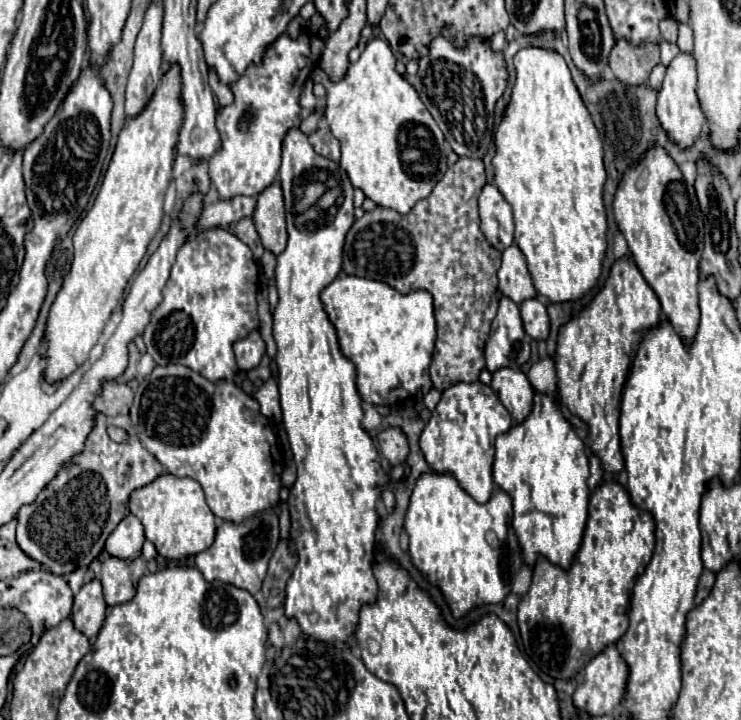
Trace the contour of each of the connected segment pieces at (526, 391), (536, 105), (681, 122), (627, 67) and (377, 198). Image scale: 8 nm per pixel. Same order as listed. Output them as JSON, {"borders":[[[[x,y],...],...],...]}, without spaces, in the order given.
{"borders":[[[[504,367],[492,373],[490,387],[496,391],[500,403],[508,409],[514,423],[522,423],[532,413],[534,389],[522,371]]],[[[522,49],[514,57],[516,85],[512,101],[496,129],[496,157],[492,159],[496,171],[496,187],[512,207],[514,215],[514,243],[526,257],[538,295],[550,303],[578,301],[590,293],[602,275],[602,261],[608,247],[608,223],[604,209],[604,153],[600,135],[584,107],[580,93],[570,77],[566,61],[544,49]]],[[[678,53],[672,59],[672,63],[668,65],[662,89],[658,93],[656,115],[658,115],[662,129],[668,133],[668,137],[674,145],[678,145],[680,149],[690,149],[696,143],[698,135],[702,133],[704,113],[702,113],[698,97],[696,97],[696,61],[692,55]]],[[[618,41],[612,49],[610,69],[618,81],[624,85],[646,85],[650,71],[660,63],[660,49],[652,45],[632,47]]],[[[374,39],[366,45],[360,59],[348,67],[340,83],[332,83],[324,73],[316,81],[328,91],[324,115],[332,135],[342,145],[340,167],[346,171],[352,187],[362,189],[378,207],[408,215],[418,201],[432,193],[434,185],[444,177],[448,163],[440,127],[414,87],[394,71],[394,63],[396,59],[388,43]]]]}

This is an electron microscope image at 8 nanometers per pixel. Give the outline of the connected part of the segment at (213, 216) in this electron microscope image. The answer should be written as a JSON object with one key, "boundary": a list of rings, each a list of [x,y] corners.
{"boundary":[[[234,197],[230,201],[216,201],[202,209],[196,231],[210,227],[230,227],[244,217],[252,217],[256,209],[254,197]]]}

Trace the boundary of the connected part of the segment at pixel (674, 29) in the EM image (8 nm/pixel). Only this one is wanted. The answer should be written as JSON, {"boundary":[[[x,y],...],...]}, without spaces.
{"boundary":[[[664,19],[664,23],[660,23],[660,29],[662,29],[662,35],[668,43],[676,43],[678,39],[678,23],[674,19]]]}

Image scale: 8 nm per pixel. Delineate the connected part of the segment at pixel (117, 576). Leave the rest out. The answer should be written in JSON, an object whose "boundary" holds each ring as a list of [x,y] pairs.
{"boundary":[[[108,557],[108,559],[102,563],[100,575],[96,577],[96,579],[102,583],[106,605],[108,605],[108,607],[114,607],[114,605],[132,601],[134,595],[136,595],[136,589],[138,589],[138,581],[140,581],[144,575],[146,575],[146,563],[144,563],[142,557],[136,557],[132,563],[124,563],[122,559]]]}

